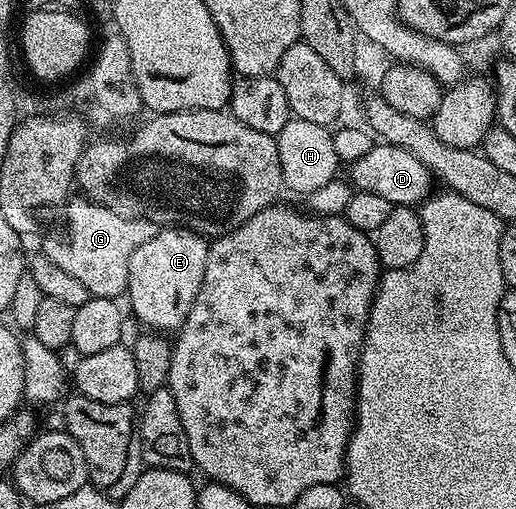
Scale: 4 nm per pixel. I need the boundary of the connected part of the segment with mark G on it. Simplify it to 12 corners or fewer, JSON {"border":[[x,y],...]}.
{"border":[[70,199],[44,255],[90,296],[120,297],[155,225]]}

